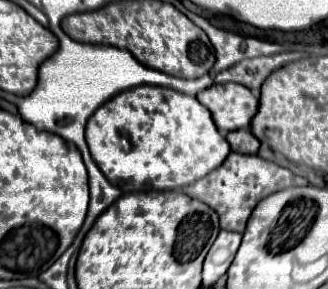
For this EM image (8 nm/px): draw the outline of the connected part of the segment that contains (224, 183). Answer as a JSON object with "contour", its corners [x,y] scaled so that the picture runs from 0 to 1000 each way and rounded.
{"contour":[[[701,526],[695,547],[640,602],[628,602],[622,616],[610,616],[604,630],[561,644],[555,657],[585,678],[616,692],[622,706],[634,706],[640,720],[659,727],[659,740],[671,747],[671,789],[677,796],[707,796],[707,803],[744,803],[750,768],[768,740],[768,727],[780,720],[780,706],[793,692],[805,692],[811,678],[884,651],[884,644],[933,644],[939,623],[896,609],[890,595],[878,595],[872,581],[817,561],[793,540],[750,540],[750,533],[720,533]]]}

